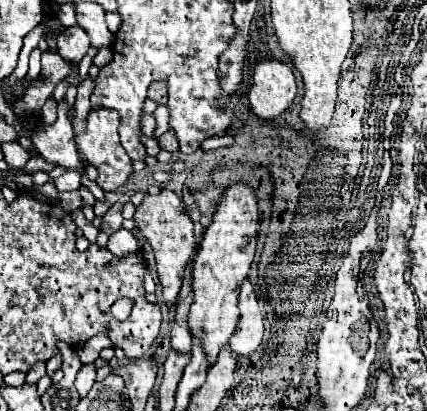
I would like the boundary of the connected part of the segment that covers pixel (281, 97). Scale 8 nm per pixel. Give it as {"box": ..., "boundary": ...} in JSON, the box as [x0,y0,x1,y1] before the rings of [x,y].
{"box":[249,60,295,120],"boundary":[[[263,60],[253,68],[249,104],[263,120],[273,120],[285,112],[295,98],[295,76],[291,68],[277,60]]]}

